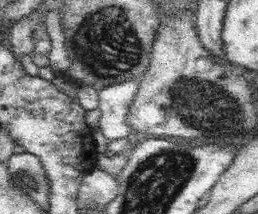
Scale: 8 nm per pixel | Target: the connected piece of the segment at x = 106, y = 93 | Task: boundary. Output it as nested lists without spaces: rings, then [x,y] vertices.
[[[127,80],[99,91],[99,128],[108,143],[118,138],[126,138],[132,131],[127,125],[127,114],[139,89],[139,80]]]

